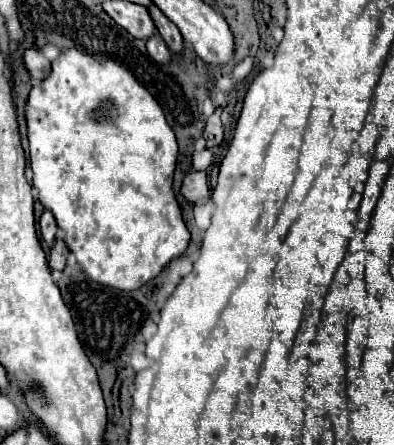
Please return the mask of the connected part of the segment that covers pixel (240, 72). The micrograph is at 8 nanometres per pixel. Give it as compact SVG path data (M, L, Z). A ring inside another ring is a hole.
M247 57L247 59L243 59L235 69L233 69L233 79L235 81L241 81L241 79L245 79L247 75L249 75L249 71L251 71L251 67L253 67L253 59L251 57Z

